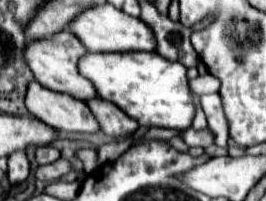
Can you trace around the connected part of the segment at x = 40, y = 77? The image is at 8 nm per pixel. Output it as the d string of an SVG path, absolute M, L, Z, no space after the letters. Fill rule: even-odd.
M69 29L61 31L59 35L53 35L51 39L33 41L33 43L27 45L27 51L25 51L27 65L31 67L35 79L37 79L43 87L47 87L47 89L51 89L51 91L57 91L57 93L73 95L75 99L81 99L81 101L91 101L91 99L95 99L95 97L99 97L99 95L97 95L97 91L95 91L95 85L93 85L89 79L85 79L85 77L79 73L79 69L77 69L77 63L79 63L79 59L81 59L83 55L87 55L85 45L83 45Z

